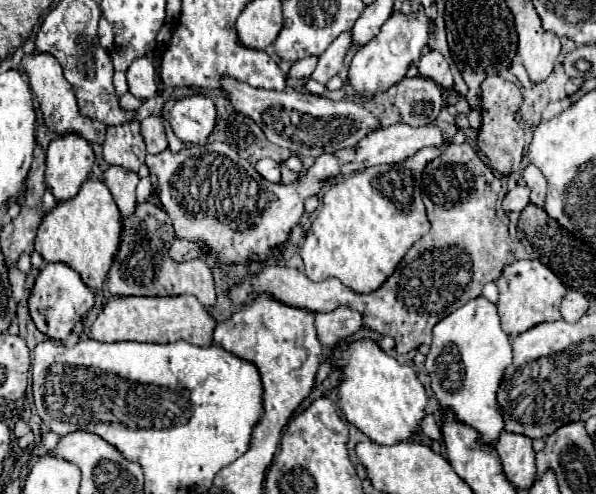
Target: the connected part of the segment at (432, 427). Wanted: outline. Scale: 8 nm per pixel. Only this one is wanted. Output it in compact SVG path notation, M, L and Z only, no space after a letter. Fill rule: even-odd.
M426 416L426 418L424 418L424 422L422 422L422 434L428 436L430 440L440 440L440 438L442 438L440 428L438 428L434 416Z

